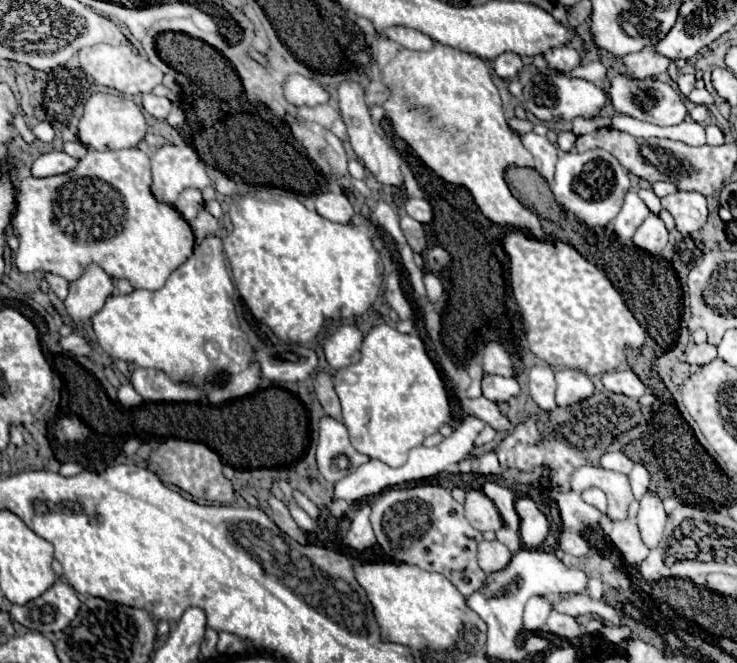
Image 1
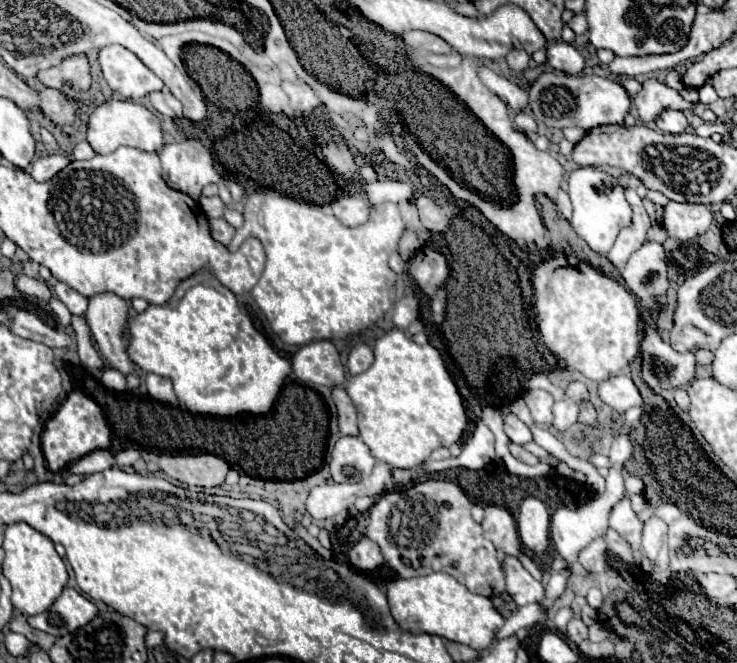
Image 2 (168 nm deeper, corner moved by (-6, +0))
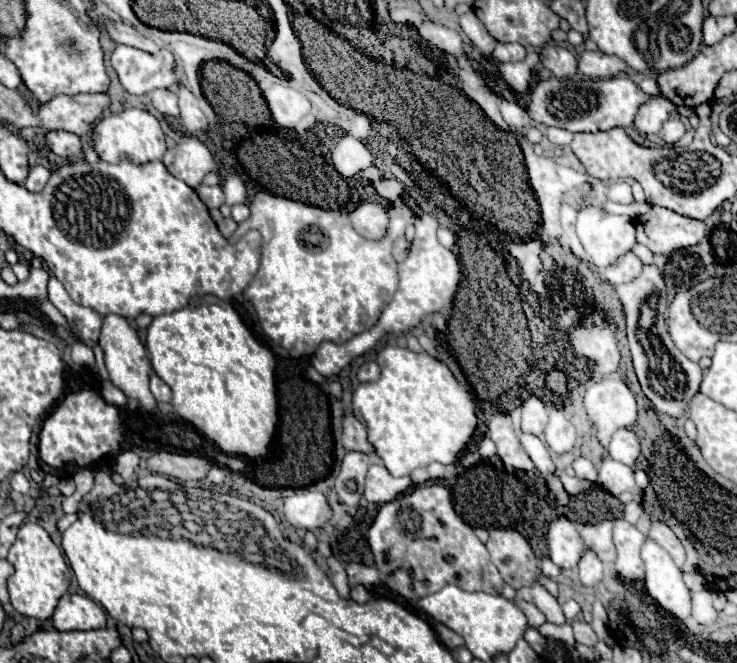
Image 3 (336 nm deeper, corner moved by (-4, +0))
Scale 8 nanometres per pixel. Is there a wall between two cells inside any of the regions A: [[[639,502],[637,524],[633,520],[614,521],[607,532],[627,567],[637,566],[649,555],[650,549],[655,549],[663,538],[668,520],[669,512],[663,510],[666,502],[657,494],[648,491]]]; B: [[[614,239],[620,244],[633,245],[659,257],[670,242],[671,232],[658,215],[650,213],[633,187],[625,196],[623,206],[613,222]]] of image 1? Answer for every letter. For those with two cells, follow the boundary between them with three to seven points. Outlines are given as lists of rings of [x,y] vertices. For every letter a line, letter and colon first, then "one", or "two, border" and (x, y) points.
A: two, border (637, 524), (640, 538), (650, 548)
B: two, border (649, 212), (634, 231), (631, 243)

